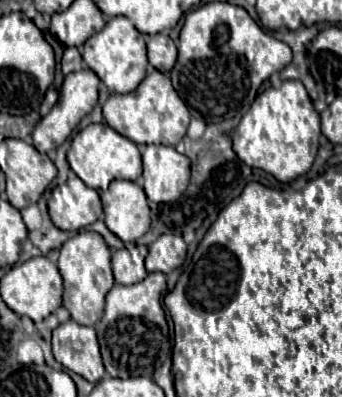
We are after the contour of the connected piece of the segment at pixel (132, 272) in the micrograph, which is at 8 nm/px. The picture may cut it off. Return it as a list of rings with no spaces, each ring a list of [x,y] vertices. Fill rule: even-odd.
[[[134,245],[131,249],[121,248],[113,252],[111,264],[117,284],[135,284],[143,280],[148,272],[145,268],[145,258],[148,248],[144,245]]]

